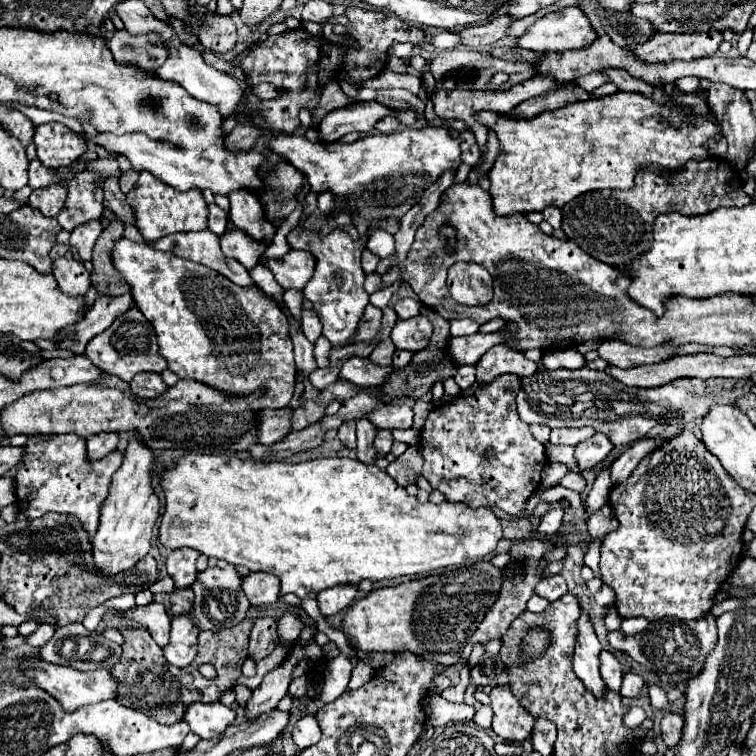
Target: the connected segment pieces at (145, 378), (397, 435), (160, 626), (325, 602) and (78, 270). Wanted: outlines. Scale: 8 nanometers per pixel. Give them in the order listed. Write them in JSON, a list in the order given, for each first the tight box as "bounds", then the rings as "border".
[{"bounds":[129,372,167,398],"border":[[[155,372],[137,374],[129,384],[131,384],[131,392],[139,398],[155,398],[155,396],[163,394],[163,390],[167,390],[165,382]]]},{"bounds":[393,428,419,446],"border":[[[407,428],[407,430],[395,430],[393,432],[393,438],[411,446],[411,444],[417,444],[419,442],[419,432],[413,430],[413,428]]]},{"bounds":[123,602,171,646],"border":[[[151,602],[147,606],[135,606],[131,610],[125,610],[123,614],[127,620],[133,624],[139,624],[149,630],[153,640],[159,646],[165,646],[169,642],[169,626],[171,626],[171,616],[167,608],[159,602]]]},{"bounds":[317,586,357,616],"border":[[[333,586],[317,594],[317,604],[323,616],[333,616],[351,606],[355,598],[357,598],[357,586]]]},{"bounds":[53,258,89,296],"border":[[[57,258],[53,260],[53,274],[59,284],[59,288],[65,294],[71,296],[81,296],[89,288],[89,272],[85,266],[73,258]]]}]

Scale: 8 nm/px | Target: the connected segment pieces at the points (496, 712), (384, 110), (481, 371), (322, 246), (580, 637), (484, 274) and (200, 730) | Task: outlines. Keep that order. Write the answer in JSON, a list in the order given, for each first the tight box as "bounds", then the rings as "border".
[{"bounds":[489,684,535,742],"border":[[[509,684],[493,688],[489,698],[493,708],[493,732],[507,742],[523,742],[529,738],[535,718],[511,694]]]},{"bounds":[319,100,419,142],"border":[[[377,100],[359,102],[355,106],[349,106],[347,110],[329,112],[319,124],[319,140],[335,142],[349,132],[369,134],[375,130],[375,124],[385,116],[395,116],[403,126],[413,126],[417,122],[419,114],[411,108],[393,110],[393,108],[379,104]]]},{"bounds":[475,344,537,384],"border":[[[503,344],[493,346],[483,354],[483,358],[475,364],[477,368],[477,382],[487,384],[493,382],[499,374],[515,374],[519,378],[525,378],[537,370],[537,364],[523,356],[519,350],[511,350]]]},{"bounds":[287,228,369,348],"border":[[[293,228],[287,236],[291,248],[295,250],[307,250],[315,256],[317,266],[311,282],[305,286],[303,294],[311,300],[313,310],[319,314],[323,324],[323,336],[331,342],[333,348],[343,348],[351,344],[351,340],[357,336],[359,320],[365,312],[365,306],[369,304],[369,294],[363,288],[365,274],[361,270],[361,246],[363,240],[353,240],[347,232],[333,230],[327,236],[319,236],[313,232],[305,232],[301,228]]]},{"bounds":[573,608,605,696],"border":[[[585,608],[581,610],[577,628],[579,628],[579,634],[577,634],[577,644],[575,644],[575,654],[573,654],[573,670],[583,680],[587,690],[599,696],[605,690],[605,682],[601,680],[601,674],[599,674],[601,642],[593,630],[593,624]]]},{"bounds":[449,262,493,304],"border":[[[457,262],[449,268],[449,292],[465,304],[487,304],[493,296],[491,274],[475,262]]]},{"bounds":[185,702,235,740],"border":[[[195,702],[187,708],[185,720],[191,732],[195,732],[203,740],[211,740],[211,738],[221,736],[225,728],[235,722],[235,712],[223,706],[221,702],[215,702],[215,704]]]}]

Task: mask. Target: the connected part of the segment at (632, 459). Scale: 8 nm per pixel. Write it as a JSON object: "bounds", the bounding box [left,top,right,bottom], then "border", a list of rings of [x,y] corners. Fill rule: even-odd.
{"bounds":[611,436,665,484],"border":[[[660,436],[643,438],[643,442],[635,442],[629,446],[613,464],[611,464],[611,480],[613,484],[621,484],[629,478],[633,468],[653,450],[663,445],[665,440]]]}

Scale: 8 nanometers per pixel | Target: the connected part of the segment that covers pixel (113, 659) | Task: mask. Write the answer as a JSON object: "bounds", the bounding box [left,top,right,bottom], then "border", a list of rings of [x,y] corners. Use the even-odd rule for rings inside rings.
{"bounds":[41,622,121,670],"border":[[[75,622],[75,624],[67,624],[67,626],[61,626],[61,628],[55,630],[53,638],[41,648],[41,658],[45,662],[51,662],[51,664],[73,666],[73,668],[79,668],[79,670],[95,670],[95,668],[111,670],[121,658],[121,646],[111,642],[111,640],[105,640],[103,636],[99,636],[95,632],[87,632],[83,624]],[[85,636],[93,644],[109,648],[111,656],[105,658],[103,662],[91,662],[87,658],[85,650],[79,648],[79,644],[85,642]]]}

